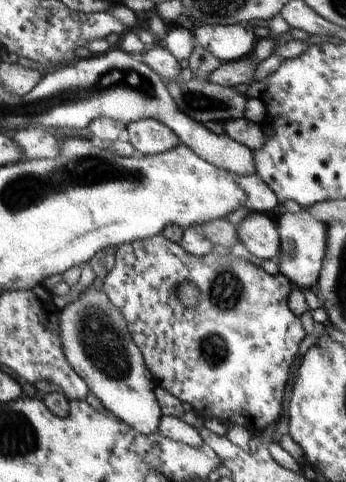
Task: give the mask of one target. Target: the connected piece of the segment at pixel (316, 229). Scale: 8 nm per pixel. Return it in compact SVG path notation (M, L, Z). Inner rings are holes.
M299 211L297 213L282 212L275 216L277 231L280 239L279 253L273 258L278 265L279 272L288 277L294 286L305 290L313 290L320 274L321 262L325 255L327 239L327 223L316 220L309 213Z

